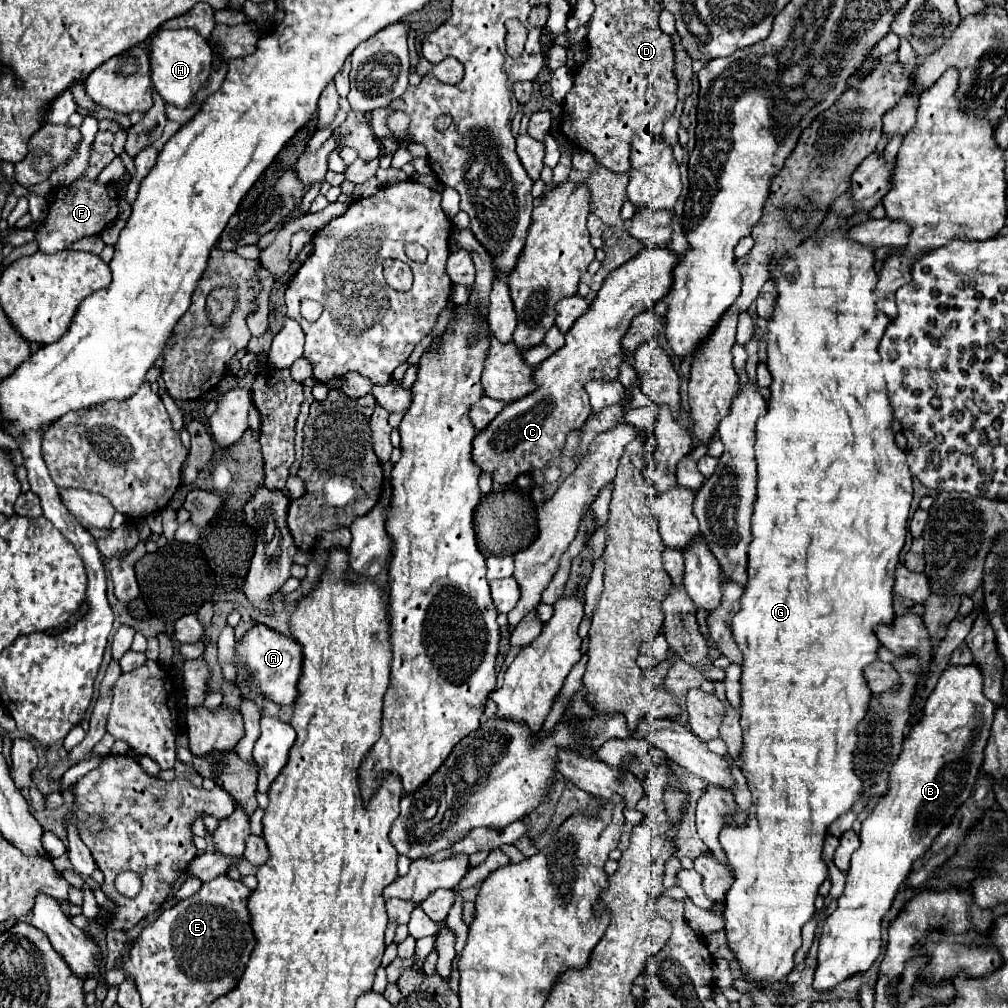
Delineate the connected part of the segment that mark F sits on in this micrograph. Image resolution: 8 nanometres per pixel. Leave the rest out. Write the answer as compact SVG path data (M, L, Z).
M99 130L97 136L95 136L95 142L91 146L89 166L83 172L83 176L69 186L53 188L47 218L35 234L35 240L37 240L41 252L65 250L69 244L73 244L73 242L77 242L85 236L99 234L103 228L107 228L117 218L117 214L119 214L119 210L117 210L117 202L119 202L117 190L109 188L105 184L97 184L97 176L101 174L101 170L115 158L115 154L111 150L111 142L113 142L113 134L107 132L107 130Z

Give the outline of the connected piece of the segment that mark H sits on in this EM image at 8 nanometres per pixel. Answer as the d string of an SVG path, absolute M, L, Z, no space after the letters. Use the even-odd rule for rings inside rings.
M157 30L149 36L149 60L151 82L155 90L161 94L161 98L173 106L187 108L193 102L195 92L207 82L211 74L213 50L197 30Z

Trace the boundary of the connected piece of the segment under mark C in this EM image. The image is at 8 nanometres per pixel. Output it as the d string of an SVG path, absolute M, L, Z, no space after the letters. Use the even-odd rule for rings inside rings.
M645 248L639 256L605 278L587 314L567 332L565 346L535 368L533 380L537 390L527 398L507 404L491 426L477 434L473 442L473 460L483 472L493 476L493 484L503 486L515 482L519 474L545 468L549 460L561 454L567 434L581 430L593 412L587 392L583 390L585 382L591 378L617 380L619 364L623 362L621 338L637 314L649 310L667 294L677 262L679 256L667 248Z

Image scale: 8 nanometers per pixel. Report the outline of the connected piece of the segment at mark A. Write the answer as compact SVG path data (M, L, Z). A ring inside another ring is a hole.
M255 624L239 642L235 650L235 660L237 660L237 684L249 680L255 692L259 692L261 696L269 696L277 704L295 704L295 698L299 696L297 686L303 668L303 652L295 640L277 634L263 624ZM239 662L245 666L247 674L243 674Z

